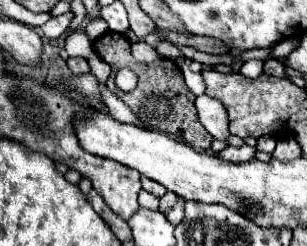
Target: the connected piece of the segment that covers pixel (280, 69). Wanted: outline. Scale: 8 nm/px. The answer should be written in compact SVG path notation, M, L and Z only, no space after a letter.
M266 60L264 62L264 72L266 74L272 74L272 76L278 76L278 78L290 78L284 64L280 60Z

